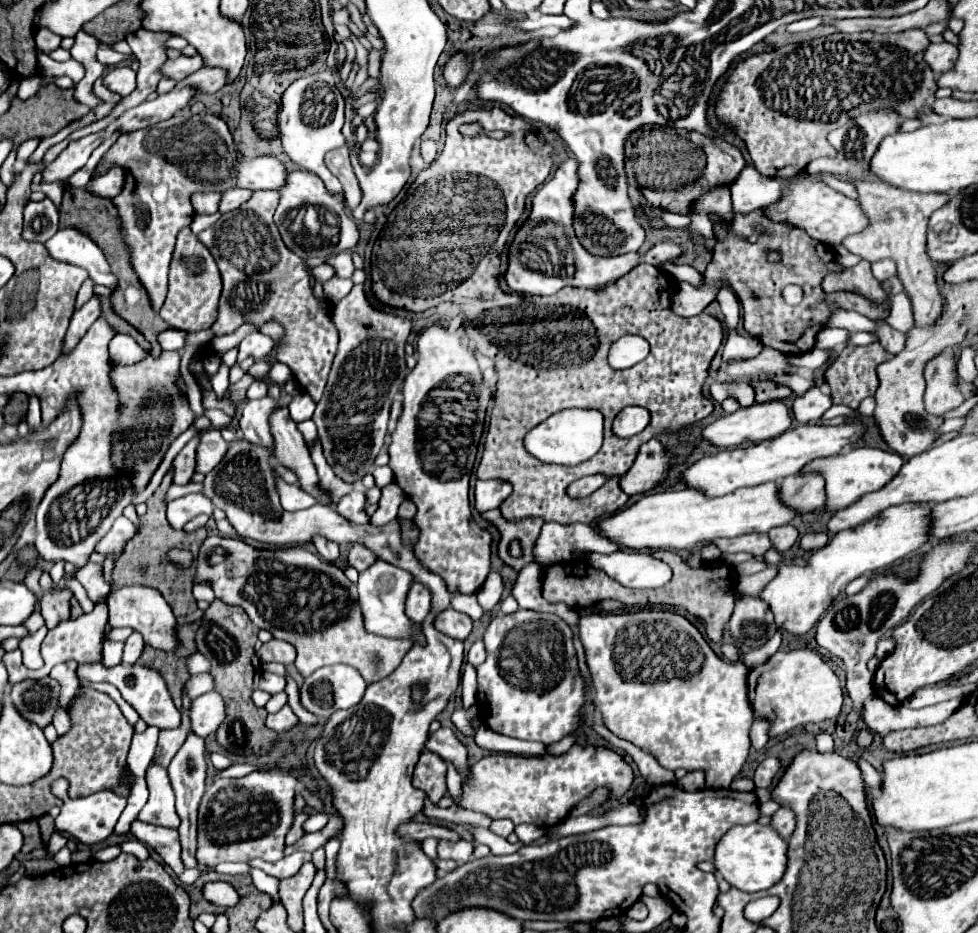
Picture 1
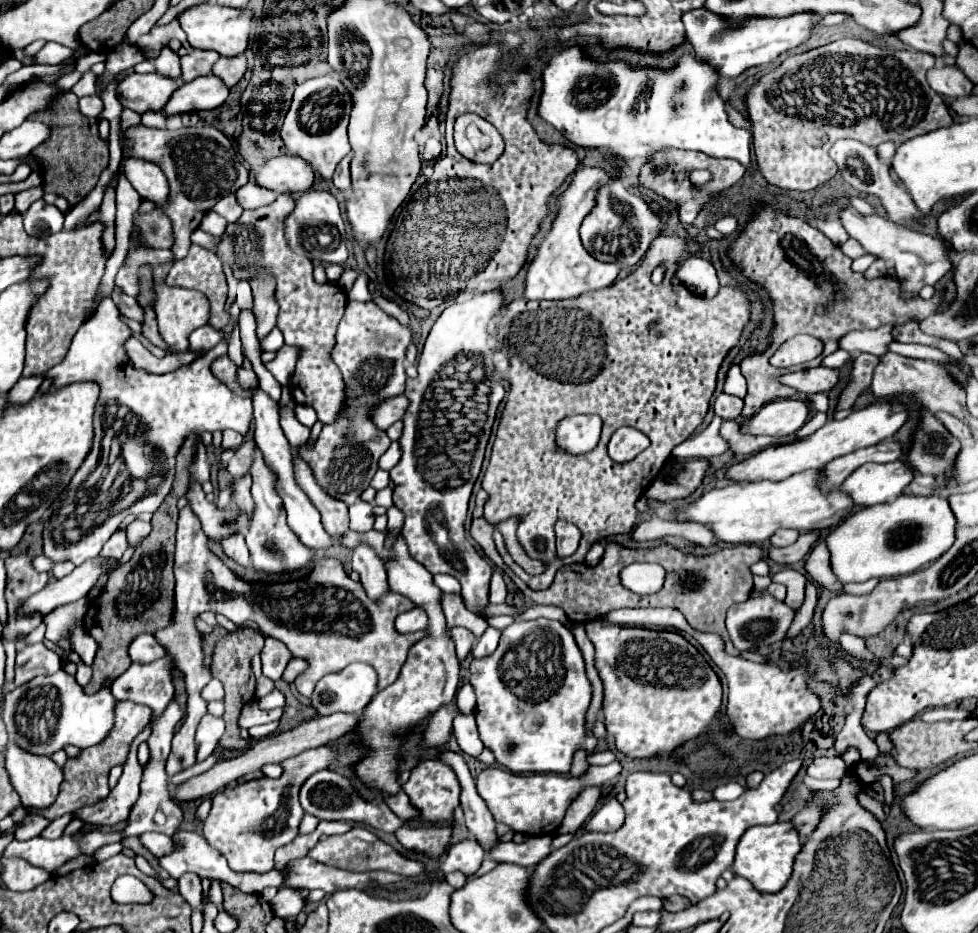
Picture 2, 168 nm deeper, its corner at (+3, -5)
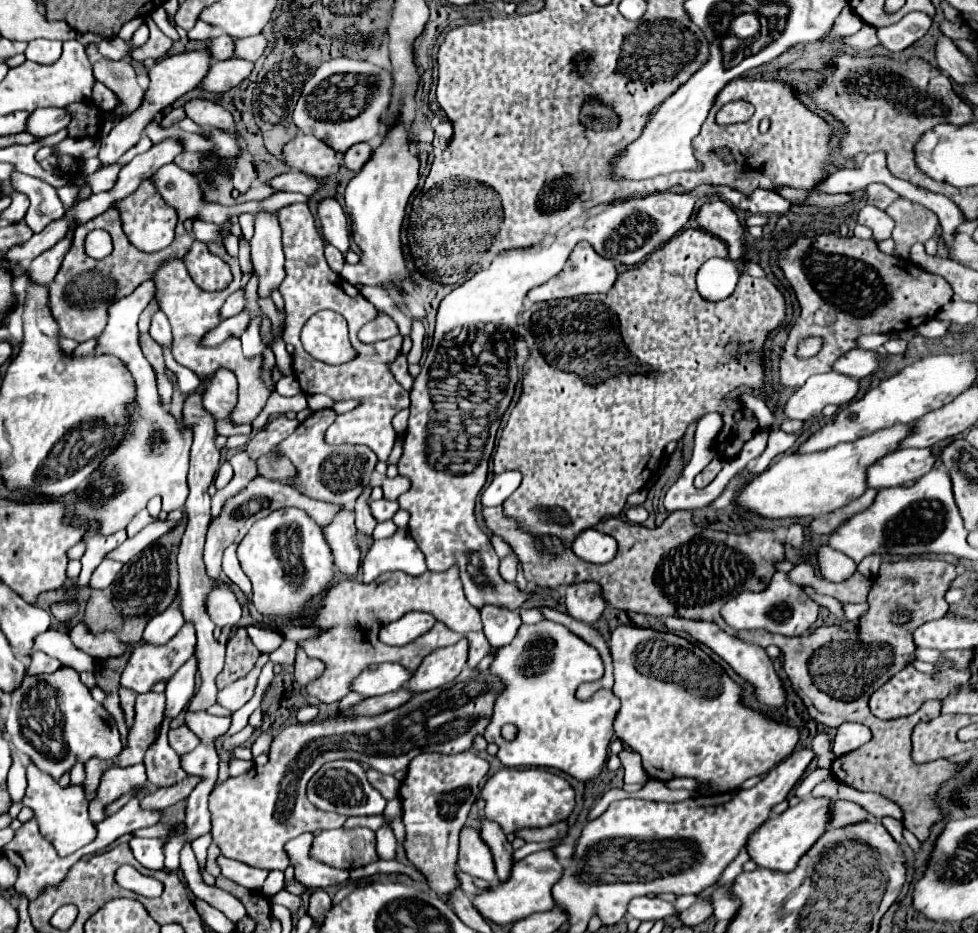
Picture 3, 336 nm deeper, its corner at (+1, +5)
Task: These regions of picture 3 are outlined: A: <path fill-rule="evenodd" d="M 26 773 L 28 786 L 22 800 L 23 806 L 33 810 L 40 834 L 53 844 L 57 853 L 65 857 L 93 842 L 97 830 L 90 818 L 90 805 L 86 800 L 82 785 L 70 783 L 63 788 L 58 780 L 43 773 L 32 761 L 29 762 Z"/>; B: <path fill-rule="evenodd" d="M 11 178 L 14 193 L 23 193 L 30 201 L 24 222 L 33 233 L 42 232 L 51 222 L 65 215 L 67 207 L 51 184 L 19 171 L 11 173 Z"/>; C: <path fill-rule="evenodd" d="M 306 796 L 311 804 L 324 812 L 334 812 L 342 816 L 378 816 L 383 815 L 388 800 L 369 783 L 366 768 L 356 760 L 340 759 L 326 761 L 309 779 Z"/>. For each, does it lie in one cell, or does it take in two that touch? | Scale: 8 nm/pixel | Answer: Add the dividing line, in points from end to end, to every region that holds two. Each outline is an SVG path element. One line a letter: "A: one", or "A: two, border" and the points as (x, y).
A: one
B: one
C: one

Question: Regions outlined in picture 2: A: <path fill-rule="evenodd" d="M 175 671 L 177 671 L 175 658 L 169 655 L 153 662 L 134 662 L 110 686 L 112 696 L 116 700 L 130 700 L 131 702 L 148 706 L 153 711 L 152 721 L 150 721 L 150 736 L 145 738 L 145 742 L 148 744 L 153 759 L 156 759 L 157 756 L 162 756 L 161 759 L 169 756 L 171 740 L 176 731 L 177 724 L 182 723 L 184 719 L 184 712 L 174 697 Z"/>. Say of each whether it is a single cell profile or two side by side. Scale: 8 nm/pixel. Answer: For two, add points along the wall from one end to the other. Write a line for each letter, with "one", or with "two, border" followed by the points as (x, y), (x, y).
A: two, border (174, 698), (165, 706), (162, 712), (152, 717)

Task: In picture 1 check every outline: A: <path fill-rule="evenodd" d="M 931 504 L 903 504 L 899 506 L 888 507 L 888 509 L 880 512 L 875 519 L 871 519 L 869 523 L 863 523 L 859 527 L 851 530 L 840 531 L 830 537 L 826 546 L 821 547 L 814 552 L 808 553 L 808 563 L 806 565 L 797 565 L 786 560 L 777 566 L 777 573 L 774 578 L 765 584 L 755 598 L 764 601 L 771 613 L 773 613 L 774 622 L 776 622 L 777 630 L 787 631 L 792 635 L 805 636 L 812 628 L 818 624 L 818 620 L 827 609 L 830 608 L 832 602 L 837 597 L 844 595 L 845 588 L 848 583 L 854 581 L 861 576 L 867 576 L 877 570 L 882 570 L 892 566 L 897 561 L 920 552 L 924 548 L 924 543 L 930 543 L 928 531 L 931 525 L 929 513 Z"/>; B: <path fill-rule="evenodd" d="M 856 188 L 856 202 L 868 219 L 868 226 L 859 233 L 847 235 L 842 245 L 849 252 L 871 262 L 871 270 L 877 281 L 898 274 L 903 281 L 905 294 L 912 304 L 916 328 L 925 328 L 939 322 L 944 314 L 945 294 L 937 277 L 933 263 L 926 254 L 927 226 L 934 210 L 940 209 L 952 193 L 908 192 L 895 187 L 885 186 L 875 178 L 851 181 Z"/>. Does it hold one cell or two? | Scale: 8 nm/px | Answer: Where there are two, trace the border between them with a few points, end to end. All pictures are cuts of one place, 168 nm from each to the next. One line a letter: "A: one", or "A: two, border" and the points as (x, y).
A: one
B: two, border (871, 262), (879, 258), (890, 258), (895, 263), (897, 273)

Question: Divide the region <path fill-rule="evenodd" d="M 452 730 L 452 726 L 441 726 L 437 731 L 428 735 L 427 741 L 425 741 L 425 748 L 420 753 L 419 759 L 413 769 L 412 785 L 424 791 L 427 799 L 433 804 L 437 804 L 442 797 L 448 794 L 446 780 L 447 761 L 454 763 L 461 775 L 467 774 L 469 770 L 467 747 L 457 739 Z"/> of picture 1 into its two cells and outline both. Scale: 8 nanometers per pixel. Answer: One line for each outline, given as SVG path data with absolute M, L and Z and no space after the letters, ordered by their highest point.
M441 726L437 731L428 735L427 741L425 741L425 749L454 763L461 775L467 774L469 770L467 747L457 739L452 730L452 726Z
M424 748L413 769L412 785L424 791L431 803L437 804L448 794L446 774L447 760Z

